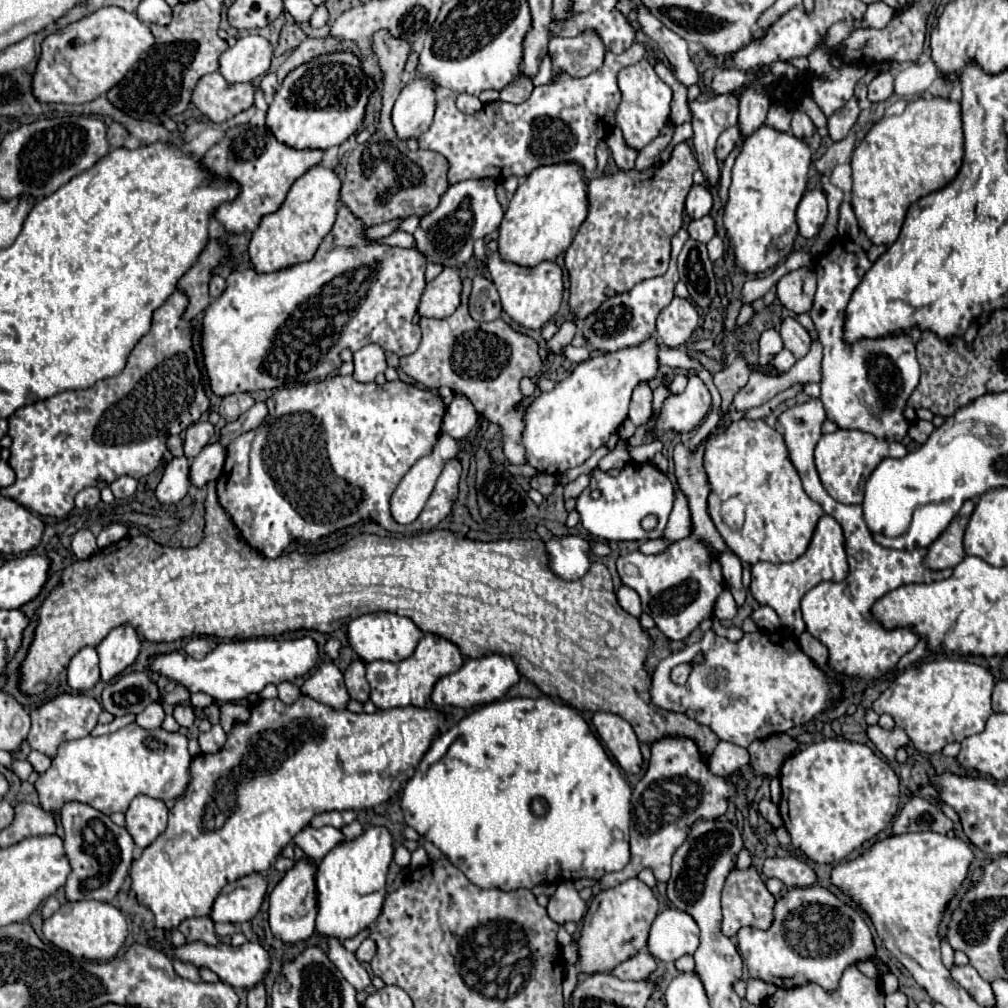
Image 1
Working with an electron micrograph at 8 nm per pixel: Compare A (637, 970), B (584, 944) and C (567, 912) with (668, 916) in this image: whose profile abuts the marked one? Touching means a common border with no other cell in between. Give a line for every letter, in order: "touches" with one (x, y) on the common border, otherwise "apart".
A: touches (650, 953)
B: touches (650, 928)
C: apart

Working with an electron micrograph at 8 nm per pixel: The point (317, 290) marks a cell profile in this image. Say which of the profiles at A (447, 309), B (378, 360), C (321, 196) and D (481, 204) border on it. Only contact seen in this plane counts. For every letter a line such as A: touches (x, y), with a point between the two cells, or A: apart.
A: touches (420, 298)
B: touches (372, 344)
C: touches (303, 261)
D: touches (422, 255)

